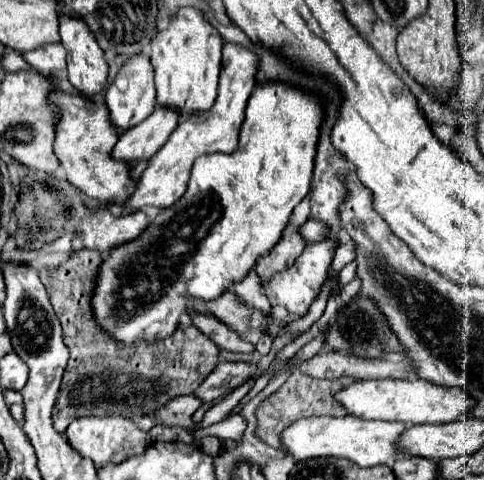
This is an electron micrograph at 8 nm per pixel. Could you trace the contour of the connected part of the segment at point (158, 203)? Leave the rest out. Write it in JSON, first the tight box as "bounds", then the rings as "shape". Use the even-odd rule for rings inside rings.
{"bounds":[123,44,257,212],"shape":[[[227,44],[223,46],[223,62],[221,62],[221,74],[219,74],[219,94],[217,100],[207,112],[207,116],[195,116],[195,120],[183,120],[183,124],[177,124],[169,140],[161,146],[161,150],[151,156],[147,168],[143,170],[135,192],[129,196],[129,200],[123,204],[125,212],[137,212],[143,206],[155,206],[155,208],[167,208],[175,204],[189,180],[191,164],[195,158],[215,152],[233,152],[239,136],[239,128],[243,124],[245,106],[249,100],[249,94],[255,86],[255,72],[257,72],[257,56],[249,52],[243,46]]]}

